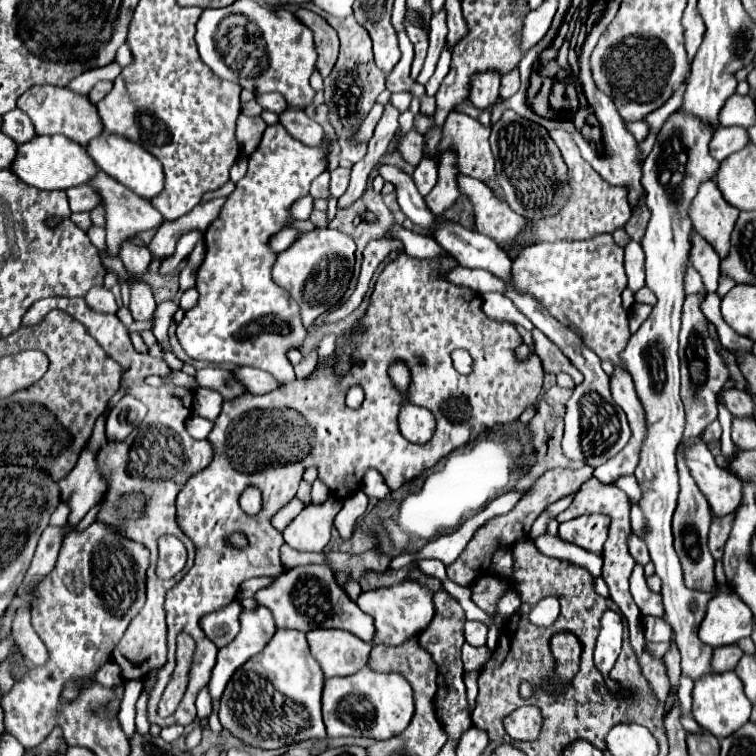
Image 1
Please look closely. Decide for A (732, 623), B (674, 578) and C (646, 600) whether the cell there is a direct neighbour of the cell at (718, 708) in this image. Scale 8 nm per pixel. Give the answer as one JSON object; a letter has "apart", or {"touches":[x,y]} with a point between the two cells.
{"A":"apart","B":{"touches":[702,676]},"C":"apart"}

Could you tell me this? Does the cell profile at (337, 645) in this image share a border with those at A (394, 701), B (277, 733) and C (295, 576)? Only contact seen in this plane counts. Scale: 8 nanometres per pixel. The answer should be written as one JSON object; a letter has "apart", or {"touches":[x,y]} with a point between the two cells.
{"A":{"touches":[347,675]},"B":{"touches":[313,657]},"C":{"touches":[341,630]}}

